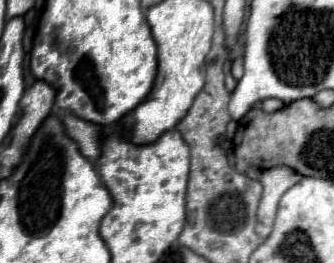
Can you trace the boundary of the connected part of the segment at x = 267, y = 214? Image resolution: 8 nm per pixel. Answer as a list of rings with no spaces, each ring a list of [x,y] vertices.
[[[275,167],[261,173],[263,197],[257,211],[257,235],[261,239],[269,237],[279,199],[289,187],[293,187],[293,183],[297,183],[297,179],[301,179],[301,175],[293,175],[293,171],[285,171],[285,167]]]

